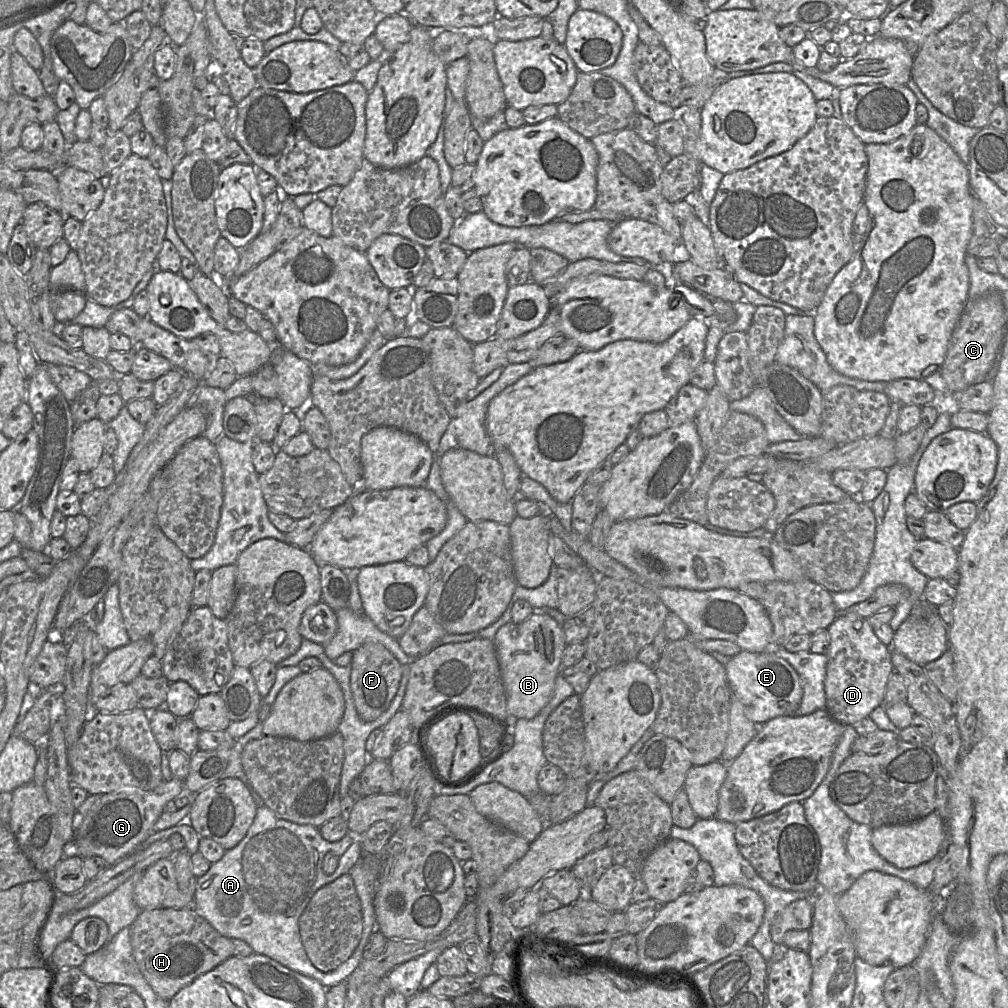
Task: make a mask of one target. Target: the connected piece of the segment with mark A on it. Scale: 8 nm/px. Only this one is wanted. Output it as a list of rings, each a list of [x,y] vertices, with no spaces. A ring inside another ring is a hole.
[[[261,704],[257,725],[242,737],[233,740],[229,763],[220,778],[237,778],[244,783],[258,807],[256,816],[238,845],[227,850],[219,861],[210,865],[203,876],[197,878],[193,909],[221,935],[243,940],[254,953],[267,956],[293,971],[315,979],[325,988],[330,988],[345,983],[361,963],[370,936],[361,936],[353,954],[334,971],[324,973],[313,966],[305,952],[299,932],[299,918],[318,889],[349,873],[359,861],[363,852],[359,840],[361,835],[348,831],[341,840],[328,842],[321,836],[319,828],[278,818],[253,790],[243,771],[241,755],[249,741],[263,736],[263,723],[269,716],[270,709],[271,705]],[[328,852],[340,857],[332,874],[325,874],[322,869],[324,856]]]

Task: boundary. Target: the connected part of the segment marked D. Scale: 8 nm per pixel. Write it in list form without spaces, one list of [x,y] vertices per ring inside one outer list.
[[[840,613],[827,628],[829,647],[825,678],[826,710],[836,721],[853,725],[883,704],[887,681],[894,670],[891,662],[891,647],[884,645],[875,635],[867,619],[856,613]]]

